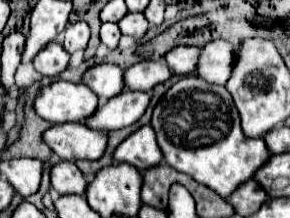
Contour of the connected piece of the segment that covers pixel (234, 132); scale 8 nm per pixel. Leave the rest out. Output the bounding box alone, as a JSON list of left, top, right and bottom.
[151,75,269,197]

